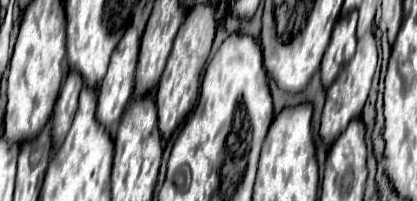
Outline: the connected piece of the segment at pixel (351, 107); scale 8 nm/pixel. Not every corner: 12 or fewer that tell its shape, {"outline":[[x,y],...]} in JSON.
{"outline":[[372,33],[328,89],[320,135],[330,147],[360,119],[376,63]]}

